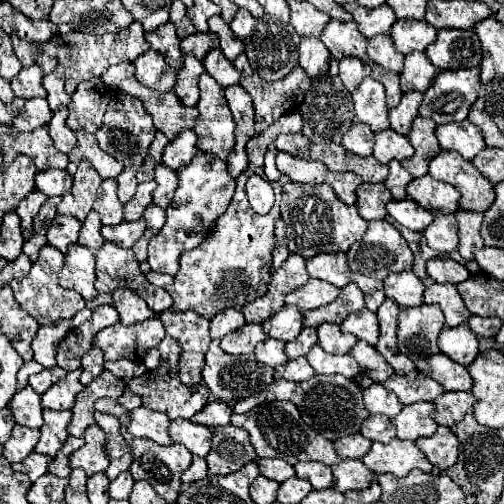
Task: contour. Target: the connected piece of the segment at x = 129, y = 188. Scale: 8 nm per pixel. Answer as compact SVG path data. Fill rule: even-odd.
M116 92L106 108L106 114L104 114L104 124L100 126L100 130L94 134L96 140L98 140L98 146L112 154L116 160L120 160L124 164L124 170L120 172L120 176L116 178L118 180L118 198L120 202L128 202L132 200L134 192L136 192L136 186L138 186L138 180L136 180L136 172L138 168L142 166L146 154L148 154L148 146L152 144L154 140L154 134L156 134L156 128L152 124L152 118L150 114L144 110L142 102L134 96L128 96L124 92Z

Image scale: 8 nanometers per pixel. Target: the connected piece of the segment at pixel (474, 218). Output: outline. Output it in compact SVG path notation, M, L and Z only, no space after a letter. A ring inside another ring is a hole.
M458 210L456 220L460 224L458 236L458 252L466 260L474 260L474 252L484 246L484 240L480 236L480 224L482 224L482 212L468 212L468 210Z

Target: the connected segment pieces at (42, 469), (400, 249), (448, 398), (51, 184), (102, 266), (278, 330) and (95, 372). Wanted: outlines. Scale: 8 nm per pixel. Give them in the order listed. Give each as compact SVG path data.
M30 452L28 458L24 462L18 462L18 464L12 464L14 470L18 472L24 472L30 476L30 480L38 480L42 474L48 472L48 462L50 458L46 454L38 454L38 452Z
M386 220L368 222L368 230L366 230L364 238L360 242L352 244L346 254L348 254L348 264L354 272L360 272L364 276L372 276L378 280L384 280L392 272L412 270L412 250L408 248L402 234Z
M444 392L434 400L434 404L436 404L434 412L436 422L452 428L464 418L464 414L472 410L474 396L472 392Z
M44 170L36 174L36 188L46 196L62 196L72 188L72 176L66 170Z
M104 242L104 244L100 246L98 254L96 254L96 276L98 276L98 278L96 278L96 290L102 292L102 294L126 286L126 288L136 290L136 292L146 300L146 304L148 304L148 308L150 308L152 312L158 312L158 314L160 314L160 312L164 312L166 308L172 306L172 298L168 296L168 292L166 292L164 288L152 286L152 284L146 280L146 276L140 272L138 260L136 260L134 252L132 252L132 250L124 250L124 248L120 248L120 246L112 244L112 242Z
M286 304L282 310L278 310L272 318L268 318L264 324L262 324L264 332L270 336L270 338L276 338L276 340L284 340L284 342L290 342L290 340L296 340L296 336L300 334L302 330L302 314L298 312L296 306L290 306Z
M92 348L88 354L82 356L82 376L80 376L80 382L86 386L96 376L100 376L102 372L104 372L104 352L100 352L100 348Z

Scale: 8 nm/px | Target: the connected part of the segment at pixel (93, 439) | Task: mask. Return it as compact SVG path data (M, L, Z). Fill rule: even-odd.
M90 426L84 434L86 444L68 456L70 468L82 468L88 476L96 472L104 472L108 468L108 454L106 454L106 434L100 426Z

